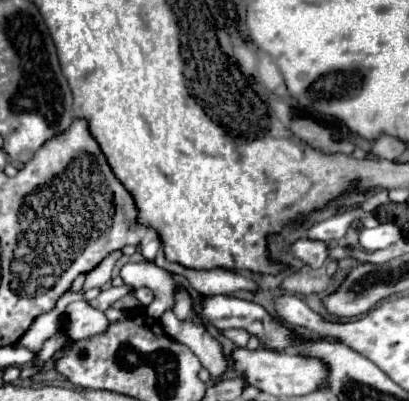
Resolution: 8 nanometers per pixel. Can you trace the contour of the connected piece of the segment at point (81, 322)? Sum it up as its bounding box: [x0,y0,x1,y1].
[65,300,109,340]

